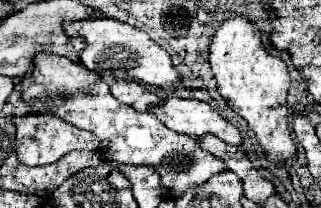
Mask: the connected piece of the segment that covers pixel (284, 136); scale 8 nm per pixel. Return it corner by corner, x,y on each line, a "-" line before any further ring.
233,17
221,25
213,37
209,53
209,63
217,79
219,95
247,121
249,129
255,133
263,147
263,153
273,163
285,163
297,153
297,145
289,129
289,107
287,91
291,77
287,65
279,57
271,57
255,31
255,25
245,17

